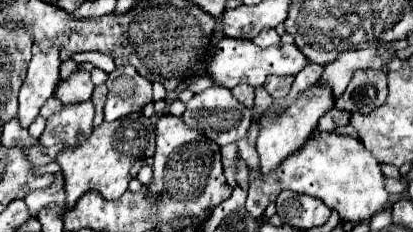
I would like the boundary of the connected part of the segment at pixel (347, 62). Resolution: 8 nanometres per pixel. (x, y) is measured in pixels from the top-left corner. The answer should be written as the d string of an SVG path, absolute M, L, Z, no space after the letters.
M368 47L362 51L346 51L326 67L326 71L322 73L322 77L316 85L330 87L332 95L338 97L340 93L344 93L344 89L348 87L348 83L356 71L370 69L370 67L380 69L380 59L374 55L374 47Z

